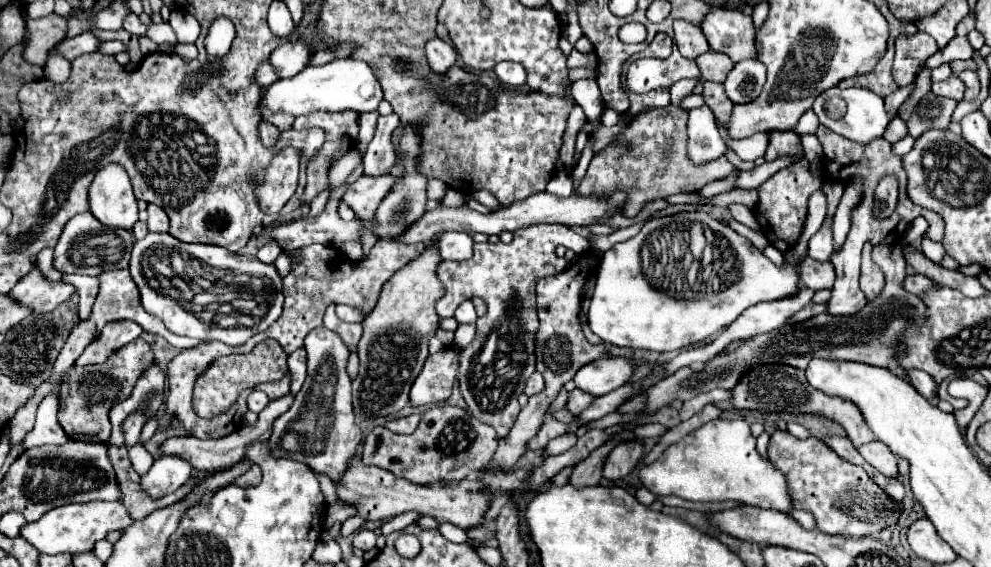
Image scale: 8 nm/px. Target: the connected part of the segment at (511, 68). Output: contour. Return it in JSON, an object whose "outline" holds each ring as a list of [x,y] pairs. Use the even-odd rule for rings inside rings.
{"outline":[[[508,63],[508,77],[504,77],[506,81],[500,81],[508,87],[522,87],[526,83],[526,73],[524,73],[524,67],[520,63]]]}

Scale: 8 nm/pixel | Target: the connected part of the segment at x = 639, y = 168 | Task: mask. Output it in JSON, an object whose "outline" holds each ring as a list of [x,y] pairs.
{"outline":[[[674,105],[652,109],[648,113],[636,115],[630,119],[628,127],[618,135],[618,143],[610,143],[606,149],[596,153],[590,161],[590,167],[584,175],[584,181],[578,187],[578,193],[582,197],[608,197],[614,191],[626,193],[626,203],[620,209],[620,215],[624,217],[636,217],[646,201],[650,199],[662,199],[672,193],[684,193],[684,191],[698,191],[706,183],[726,177],[732,173],[734,165],[722,155],[710,163],[690,163],[688,157],[688,135],[686,125],[688,113],[684,109],[678,109]]]}

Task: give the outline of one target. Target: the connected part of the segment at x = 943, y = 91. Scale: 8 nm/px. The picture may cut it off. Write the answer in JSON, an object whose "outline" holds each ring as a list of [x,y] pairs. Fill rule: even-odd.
{"outline":[[[952,75],[952,77],[946,79],[946,81],[932,83],[932,91],[934,91],[936,95],[942,95],[942,97],[950,97],[950,99],[962,101],[962,95],[964,95],[964,83],[962,83],[960,77]]]}

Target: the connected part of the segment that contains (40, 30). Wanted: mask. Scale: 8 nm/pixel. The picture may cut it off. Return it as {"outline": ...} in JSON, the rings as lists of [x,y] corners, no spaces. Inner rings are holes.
{"outline":[[[94,3],[92,9],[86,11],[72,11],[68,17],[50,13],[42,19],[34,19],[30,23],[26,23],[28,29],[28,43],[26,43],[26,51],[24,57],[28,63],[44,67],[46,59],[48,59],[48,51],[54,47],[54,43],[60,43],[62,39],[66,39],[68,33],[68,21],[72,17],[94,17],[98,11],[102,9],[100,3]]]}

